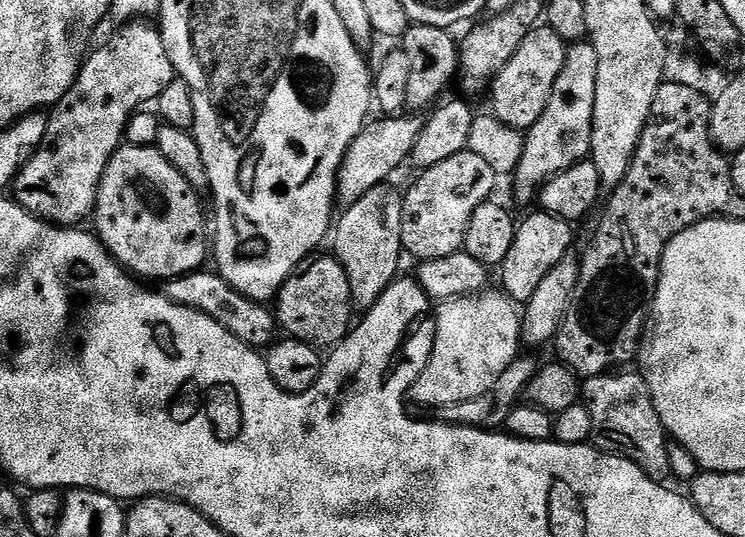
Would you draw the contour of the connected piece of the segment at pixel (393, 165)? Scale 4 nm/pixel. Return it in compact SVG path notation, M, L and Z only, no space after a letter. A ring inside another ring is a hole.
M379 118L363 128L348 147L340 173L336 179L336 194L341 205L358 202L362 194L374 190L374 186L385 183L391 172L396 172L411 157L412 147L422 130L424 120L420 118ZM376 120L376 121L375 121Z

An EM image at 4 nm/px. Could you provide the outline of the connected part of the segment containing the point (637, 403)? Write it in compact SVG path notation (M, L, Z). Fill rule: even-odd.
M632 370L589 376L583 381L582 402L590 410L594 422L591 443L601 452L610 452L634 462L651 480L667 481L672 476L668 453L670 437L658 418L658 410L643 375L639 371L628 371Z

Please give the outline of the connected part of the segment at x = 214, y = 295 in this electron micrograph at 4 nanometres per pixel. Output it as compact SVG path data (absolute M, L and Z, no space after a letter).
M197 270L184 276L175 276L163 285L162 291L175 304L193 308L214 318L218 326L226 326L226 330L230 330L234 338L246 342L246 346L264 350L277 339L278 321L275 311L268 304L259 304L257 300L238 294L238 290L231 288L215 270Z

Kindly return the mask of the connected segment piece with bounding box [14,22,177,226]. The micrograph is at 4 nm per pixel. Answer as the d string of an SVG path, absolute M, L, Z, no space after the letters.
M128 22L109 44L104 44L92 57L80 65L80 73L70 90L47 113L49 126L44 141L14 183L15 203L37 220L46 220L57 226L80 226L83 220L96 211L96 199L110 158L125 143L125 132L131 118L148 103L159 101L162 90L177 79L176 68L166 54L166 46L160 37L160 29L152 22Z

